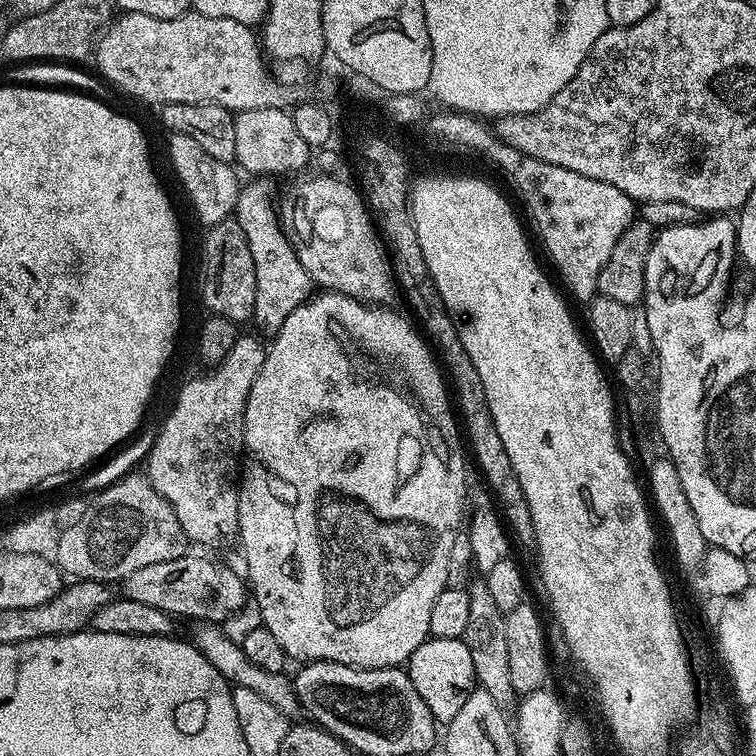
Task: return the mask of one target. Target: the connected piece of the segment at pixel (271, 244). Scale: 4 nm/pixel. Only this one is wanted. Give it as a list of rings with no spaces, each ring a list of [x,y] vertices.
[[[245,183],[240,189],[240,197],[236,203],[234,218],[242,226],[242,234],[246,234],[246,242],[250,246],[250,258],[254,258],[254,274],[256,275],[256,301],[254,302],[254,324],[265,328],[268,334],[286,322],[286,318],[313,295],[314,285],[310,274],[302,270],[302,262],[298,262],[296,249],[282,227],[274,196],[268,193],[267,183]]]

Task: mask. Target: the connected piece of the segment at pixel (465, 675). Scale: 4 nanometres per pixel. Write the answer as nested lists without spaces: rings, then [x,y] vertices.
[[[432,636],[424,640],[414,654],[406,661],[406,671],[414,690],[418,690],[418,698],[426,702],[430,714],[441,725],[446,726],[456,718],[458,710],[462,710],[466,698],[478,686],[474,674],[474,662],[470,659],[470,650],[461,638],[438,638]]]

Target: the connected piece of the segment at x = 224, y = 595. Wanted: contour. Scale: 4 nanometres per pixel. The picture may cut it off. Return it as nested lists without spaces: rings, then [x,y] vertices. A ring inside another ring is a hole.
[[[191,554],[170,558],[170,562],[154,562],[154,566],[142,566],[142,570],[134,570],[134,574],[123,580],[122,588],[123,599],[154,606],[154,610],[162,610],[173,618],[185,616],[189,622],[208,621],[216,625],[245,610],[244,599],[250,596],[241,573],[239,576],[234,569],[216,560]]]

